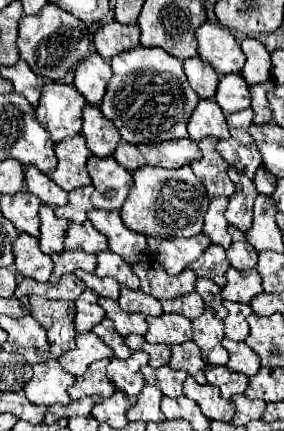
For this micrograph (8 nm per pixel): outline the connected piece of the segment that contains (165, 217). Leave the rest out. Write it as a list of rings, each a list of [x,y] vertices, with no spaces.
[[[189,165],[179,169],[141,167],[133,173],[133,187],[121,209],[123,223],[147,237],[193,237],[203,229],[203,215],[207,211],[209,197],[203,183],[195,177]]]

